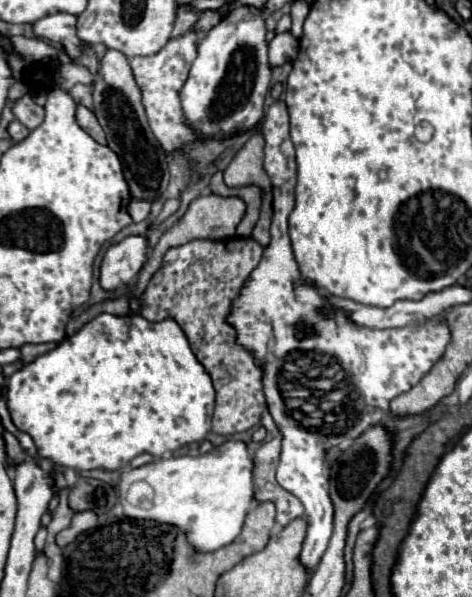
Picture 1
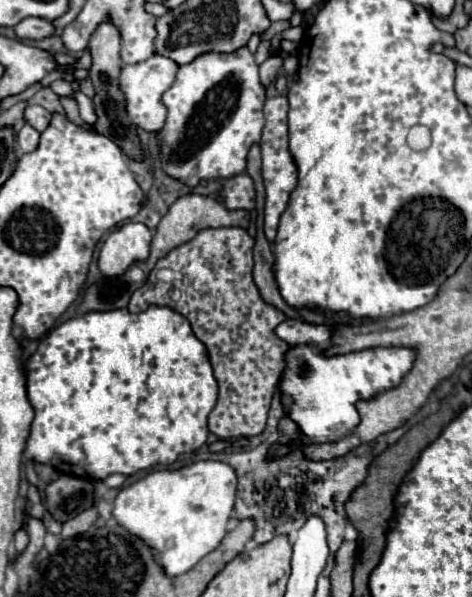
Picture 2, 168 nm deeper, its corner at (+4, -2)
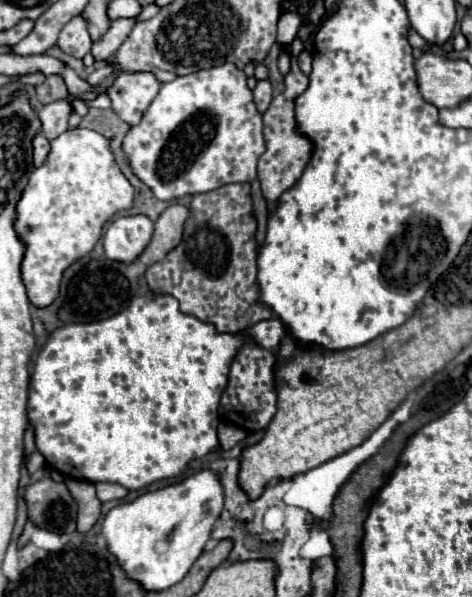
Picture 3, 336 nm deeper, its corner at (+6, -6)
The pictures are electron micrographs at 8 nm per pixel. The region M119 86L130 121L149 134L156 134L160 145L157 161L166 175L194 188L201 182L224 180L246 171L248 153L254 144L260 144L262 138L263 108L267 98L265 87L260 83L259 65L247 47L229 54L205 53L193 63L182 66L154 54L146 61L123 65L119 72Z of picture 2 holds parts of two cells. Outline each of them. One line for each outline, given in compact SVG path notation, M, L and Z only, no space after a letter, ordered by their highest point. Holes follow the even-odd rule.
M247 47L229 54L205 53L194 59L193 63L179 66L173 85L161 97L167 115L162 129L156 133L160 145L159 166L166 175L189 188L208 180L224 180L244 173L250 149L254 144L260 144L262 138L266 98L265 87L260 83L259 65Z
M157 54L151 55L146 61L122 66L119 72L119 86L123 98L126 100L126 113L134 125L149 134L156 134L162 129L167 109L164 107L161 97L173 85L178 69L179 65L175 61Z

